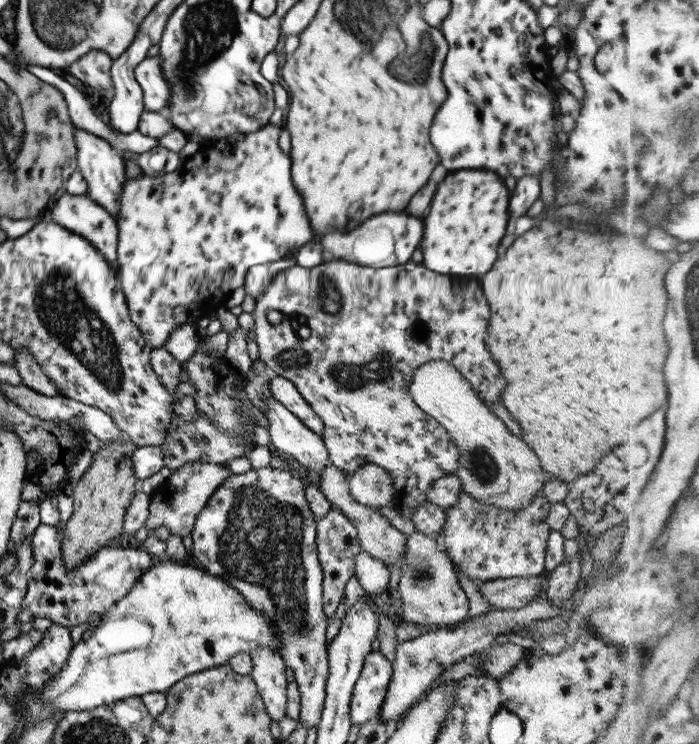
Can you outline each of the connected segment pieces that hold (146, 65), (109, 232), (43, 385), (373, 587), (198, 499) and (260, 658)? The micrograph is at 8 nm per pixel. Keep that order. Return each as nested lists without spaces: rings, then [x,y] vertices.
[[[159,54],[153,57],[146,56],[139,61],[133,69],[133,78],[142,90],[142,110],[167,116],[169,86],[161,74]]]
[[[60,191],[48,206],[51,220],[55,224],[61,225],[63,228],[69,229],[71,232],[85,238],[101,255],[103,259],[107,259],[117,275],[119,280],[119,264],[117,264],[117,226],[115,219],[105,212],[105,208],[99,203],[91,200],[86,193],[80,195],[70,195]]]
[[[19,347],[14,354],[14,365],[17,367],[21,384],[33,389],[33,391],[45,396],[59,394],[56,388],[49,382],[49,378],[41,371],[37,361],[33,359],[27,347]]]
[[[359,551],[355,557],[354,576],[369,596],[383,593],[388,587],[389,572],[383,562],[371,557],[367,551]]]
[[[192,463],[171,471],[167,481],[154,491],[148,505],[148,516],[144,528],[151,533],[159,526],[169,530],[170,534],[184,537],[193,529],[197,514],[205,507],[213,492],[231,475],[226,466],[208,463]]]
[[[255,648],[251,657],[251,680],[261,697],[271,721],[278,723],[285,715],[285,667],[280,654],[269,652],[267,648]]]

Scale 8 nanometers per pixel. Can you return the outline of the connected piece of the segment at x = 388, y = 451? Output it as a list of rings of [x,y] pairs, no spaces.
[[[343,259],[326,260],[313,266],[305,268],[291,264],[291,266],[275,273],[273,279],[269,281],[269,286],[254,302],[253,311],[253,330],[251,335],[257,345],[257,358],[263,362],[264,366],[268,366],[275,372],[277,376],[289,379],[309,407],[315,411],[315,414],[323,421],[323,430],[320,437],[323,440],[324,448],[326,449],[329,463],[337,467],[343,473],[348,474],[348,477],[359,467],[365,464],[375,464],[383,467],[389,472],[393,480],[394,495],[391,496],[390,505],[399,514],[399,517],[410,520],[410,512],[416,508],[418,504],[422,504],[426,500],[424,491],[433,483],[433,480],[442,478],[443,476],[451,476],[457,468],[458,453],[453,440],[447,436],[445,428],[443,428],[434,418],[425,415],[424,412],[413,402],[407,386],[411,382],[413,370],[420,367],[429,361],[445,361],[457,372],[464,377],[469,383],[469,386],[475,391],[475,395],[491,408],[493,402],[497,400],[495,396],[499,396],[499,390],[505,386],[503,378],[499,376],[497,366],[491,362],[491,356],[487,354],[485,346],[483,346],[483,334],[487,330],[487,320],[489,320],[489,306],[485,297],[482,294],[478,279],[471,279],[467,286],[463,286],[463,282],[459,282],[459,302],[455,302],[455,294],[457,287],[453,292],[454,278],[452,276],[441,275],[431,272],[422,263],[413,263],[411,260],[400,265],[389,265],[383,268],[369,268],[361,265],[345,261]]]

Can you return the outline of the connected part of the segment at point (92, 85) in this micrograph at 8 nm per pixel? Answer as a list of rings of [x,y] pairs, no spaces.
[[[101,50],[87,52],[73,61],[68,69],[68,78],[85,91],[95,89],[102,95],[111,93],[110,66],[112,58],[109,58]]]

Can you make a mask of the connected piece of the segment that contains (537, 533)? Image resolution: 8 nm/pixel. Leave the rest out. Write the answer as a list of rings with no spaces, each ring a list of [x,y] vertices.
[[[459,490],[457,501],[444,510],[443,532],[440,544],[448,559],[474,582],[488,582],[545,572],[545,542],[551,531],[544,522],[548,516],[549,502],[541,492],[519,512],[483,504]]]

